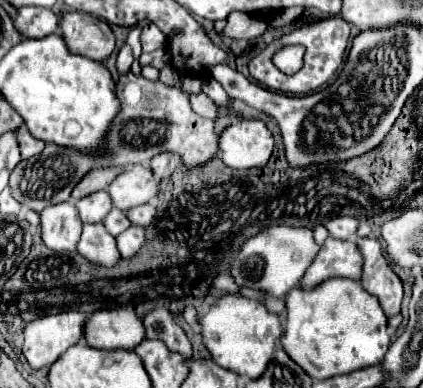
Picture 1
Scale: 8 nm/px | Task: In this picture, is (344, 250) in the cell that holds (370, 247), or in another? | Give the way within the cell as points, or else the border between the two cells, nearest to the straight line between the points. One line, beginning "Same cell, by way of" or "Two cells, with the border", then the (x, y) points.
Two cells, with the border (355, 239), (355, 242), (358, 244), (361, 256), (364, 260), (363, 271), (361, 274), (361, 282)

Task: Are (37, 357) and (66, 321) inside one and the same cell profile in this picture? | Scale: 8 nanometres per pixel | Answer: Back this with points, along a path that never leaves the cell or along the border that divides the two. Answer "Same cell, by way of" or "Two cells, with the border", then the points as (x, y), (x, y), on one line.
Same cell, by way of (56, 344)

